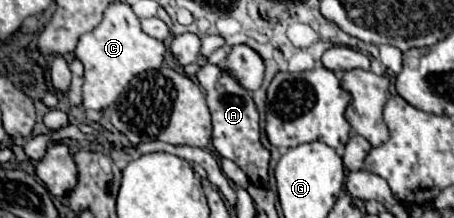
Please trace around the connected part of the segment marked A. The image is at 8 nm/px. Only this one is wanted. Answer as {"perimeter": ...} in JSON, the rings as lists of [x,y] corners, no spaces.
{"perimeter":[[[205,62],[201,70],[197,72],[197,80],[201,88],[205,90],[205,98],[211,110],[213,120],[213,146],[219,152],[219,156],[233,160],[251,180],[253,186],[265,186],[269,182],[269,150],[261,144],[261,126],[259,126],[259,112],[253,102],[253,92],[243,90],[239,82],[235,82],[235,76],[227,74],[217,64]]]}

